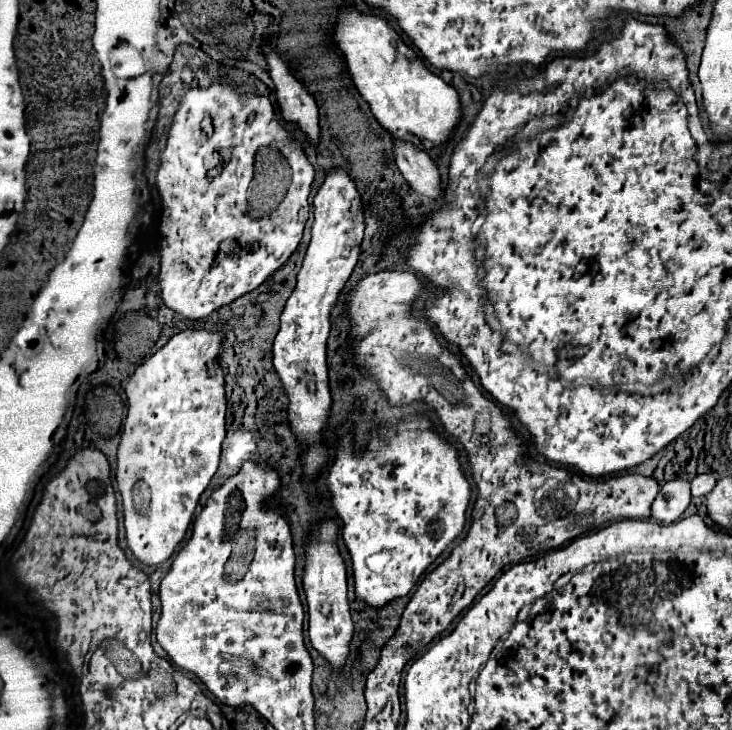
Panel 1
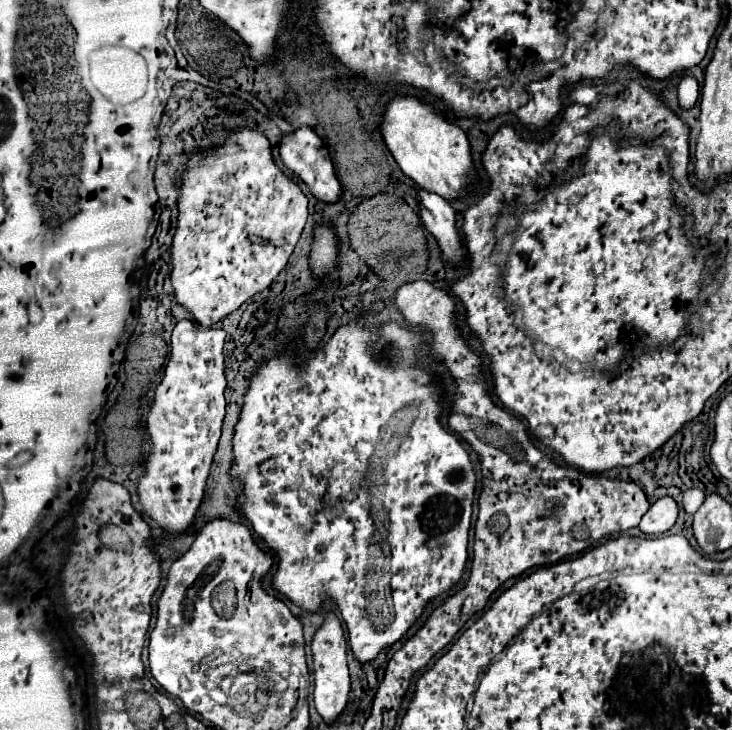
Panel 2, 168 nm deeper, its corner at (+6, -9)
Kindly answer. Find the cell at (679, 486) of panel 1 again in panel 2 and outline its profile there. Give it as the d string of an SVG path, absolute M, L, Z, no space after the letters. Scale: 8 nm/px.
M664 496L650 506L650 510L642 516L638 528L644 534L658 536L658 534L666 534L676 524L676 520L678 520L678 504L672 496Z

